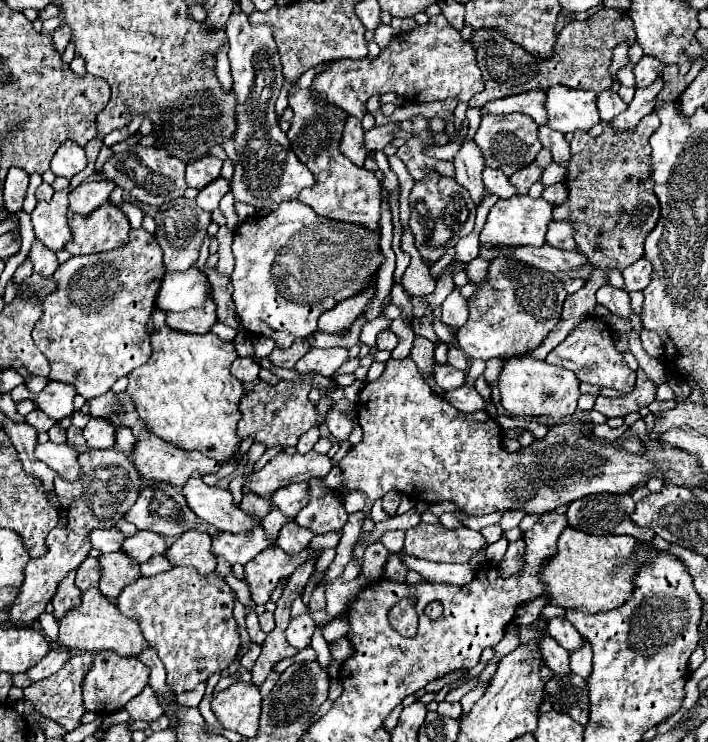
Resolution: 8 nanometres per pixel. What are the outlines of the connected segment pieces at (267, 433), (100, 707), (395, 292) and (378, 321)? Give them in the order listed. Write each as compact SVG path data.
M282 380L276 386L270 386L266 382L258 382L254 390L250 390L242 402L240 412L242 420L238 422L238 434L240 438L254 436L256 442L264 442L268 448L272 446L296 446L300 436L308 432L310 428L318 428L322 424L322 416L318 414L316 406L308 400L308 392L312 390L312 384L306 380Z
M110 650L96 652L92 668L84 676L84 688L82 688L84 708L96 714L114 714L142 692L142 688L148 684L148 676L150 668L144 666L138 658L122 658Z
M394 284L394 288L390 290L390 298L392 304L402 306L402 314L406 314L408 320L412 320L412 304L410 304L410 296L406 294L406 290L400 284Z
M378 316L374 320L367 322L360 333L360 344L366 344L371 348L374 347L378 333L389 327L391 322L390 319L383 316Z

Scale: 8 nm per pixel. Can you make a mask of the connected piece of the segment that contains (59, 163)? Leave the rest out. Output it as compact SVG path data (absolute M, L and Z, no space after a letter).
M64 142L58 152L54 154L52 158L52 172L56 176L62 176L62 178L72 178L74 174L82 172L86 168L86 156L84 156L84 150L80 146L76 146L74 142Z

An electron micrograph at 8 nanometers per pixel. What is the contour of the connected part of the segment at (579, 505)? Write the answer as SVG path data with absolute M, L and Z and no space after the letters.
M600 494L600 496L584 496L574 500L568 506L568 524L586 534L598 536L616 536L630 534L640 542L650 542L654 532L648 528L640 528L632 524L628 502L634 502L630 494Z

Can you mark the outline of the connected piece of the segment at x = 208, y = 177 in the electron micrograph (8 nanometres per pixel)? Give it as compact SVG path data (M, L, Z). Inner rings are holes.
M206 156L186 166L186 182L190 188L202 190L212 180L220 178L220 170L222 170L222 160L218 160L216 156Z

